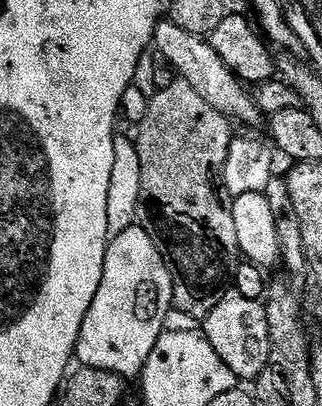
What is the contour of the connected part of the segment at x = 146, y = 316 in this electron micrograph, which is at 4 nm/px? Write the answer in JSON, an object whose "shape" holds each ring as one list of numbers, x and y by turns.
{"shape":[[142,226,123,230,118,237,108,241,105,249,103,282,99,282,99,294,95,294,95,302,91,302,87,318,83,318,77,339,76,359,81,359,80,363,84,366,111,371,122,378,140,377,151,350,155,350,155,342,165,331,164,319,172,308,173,279,167,270,163,254,159,254,157,244]]}

